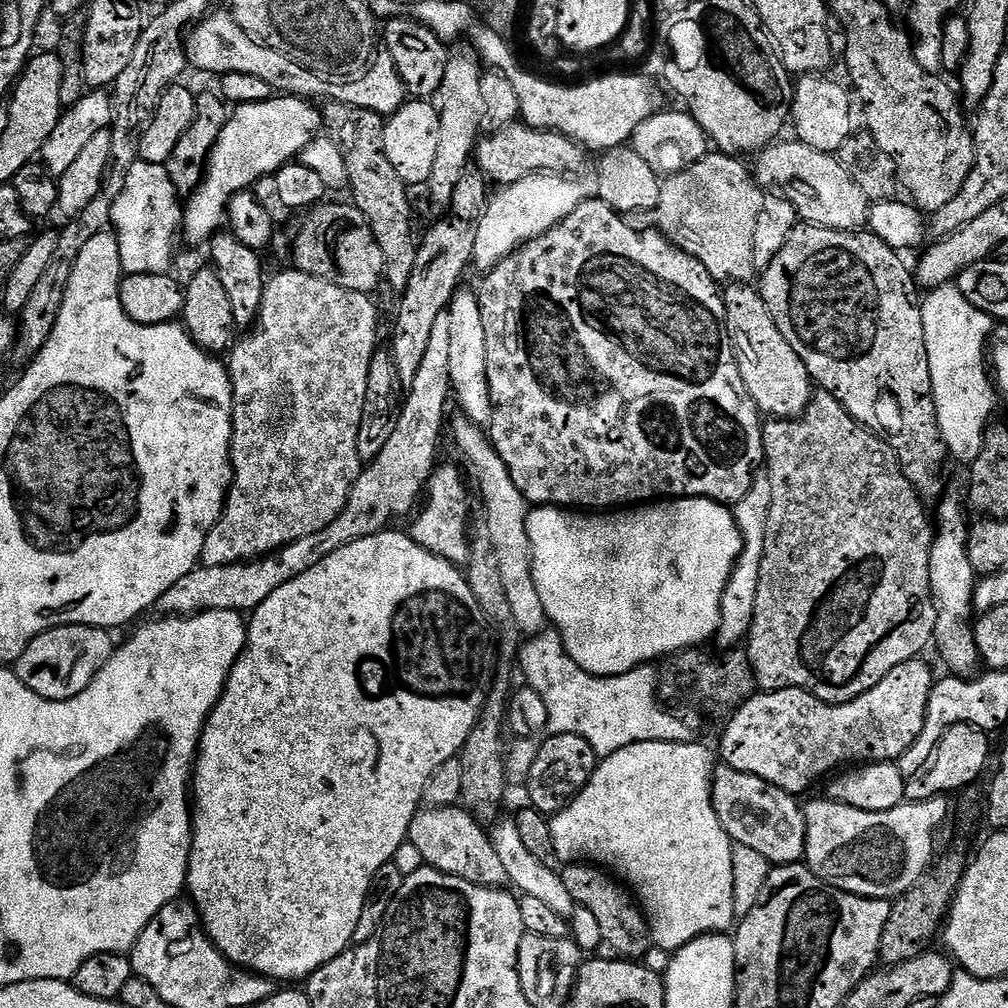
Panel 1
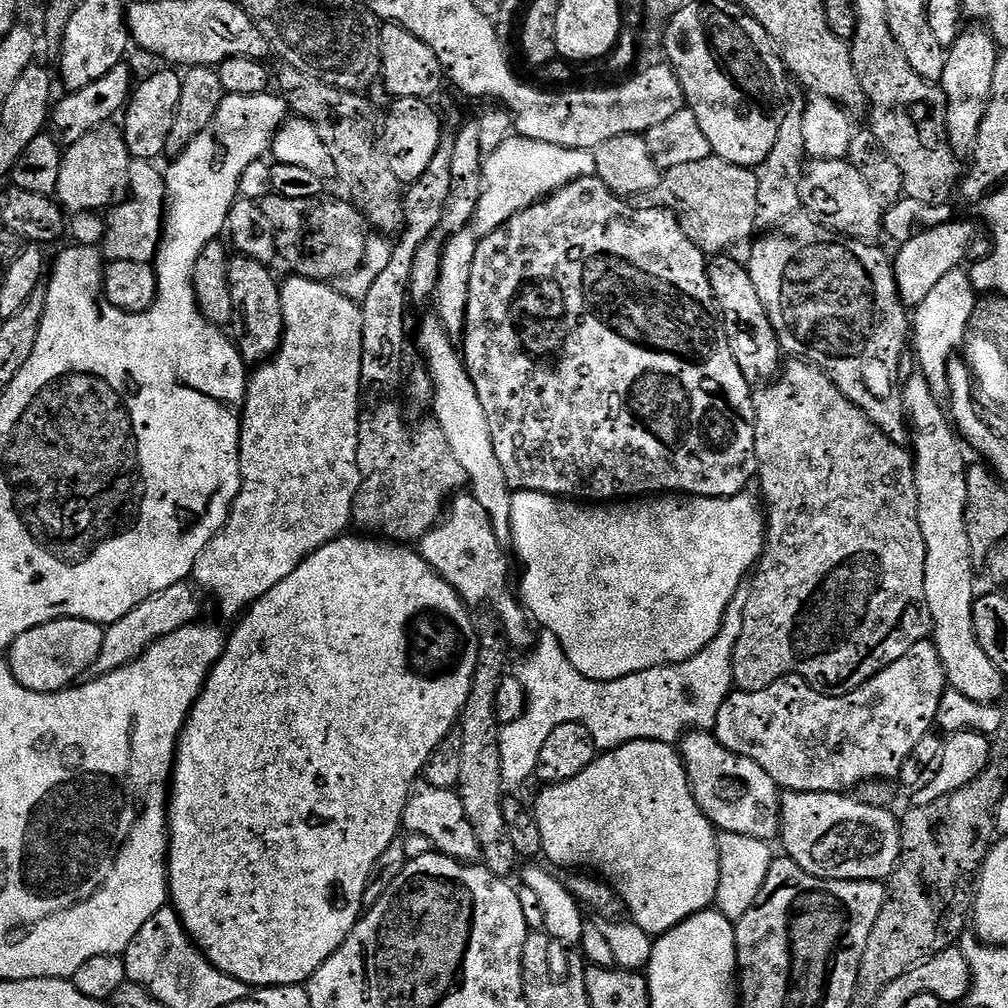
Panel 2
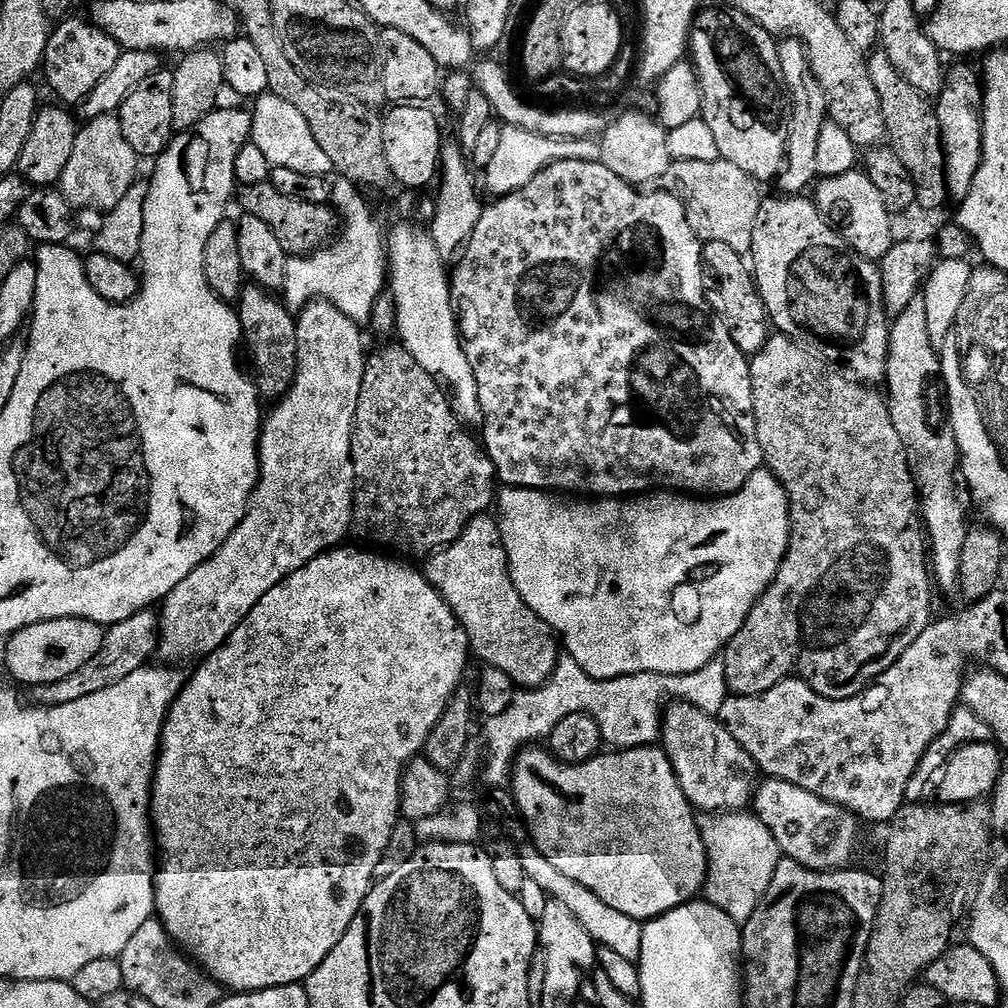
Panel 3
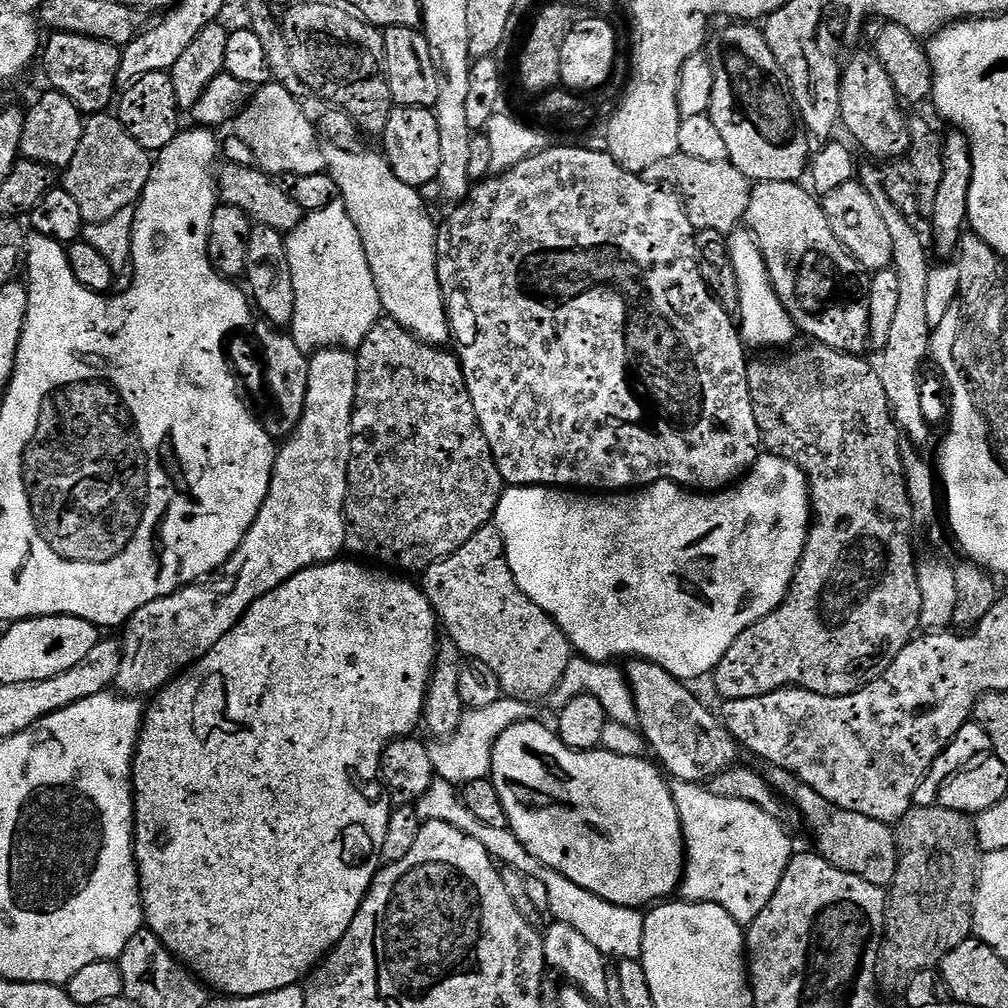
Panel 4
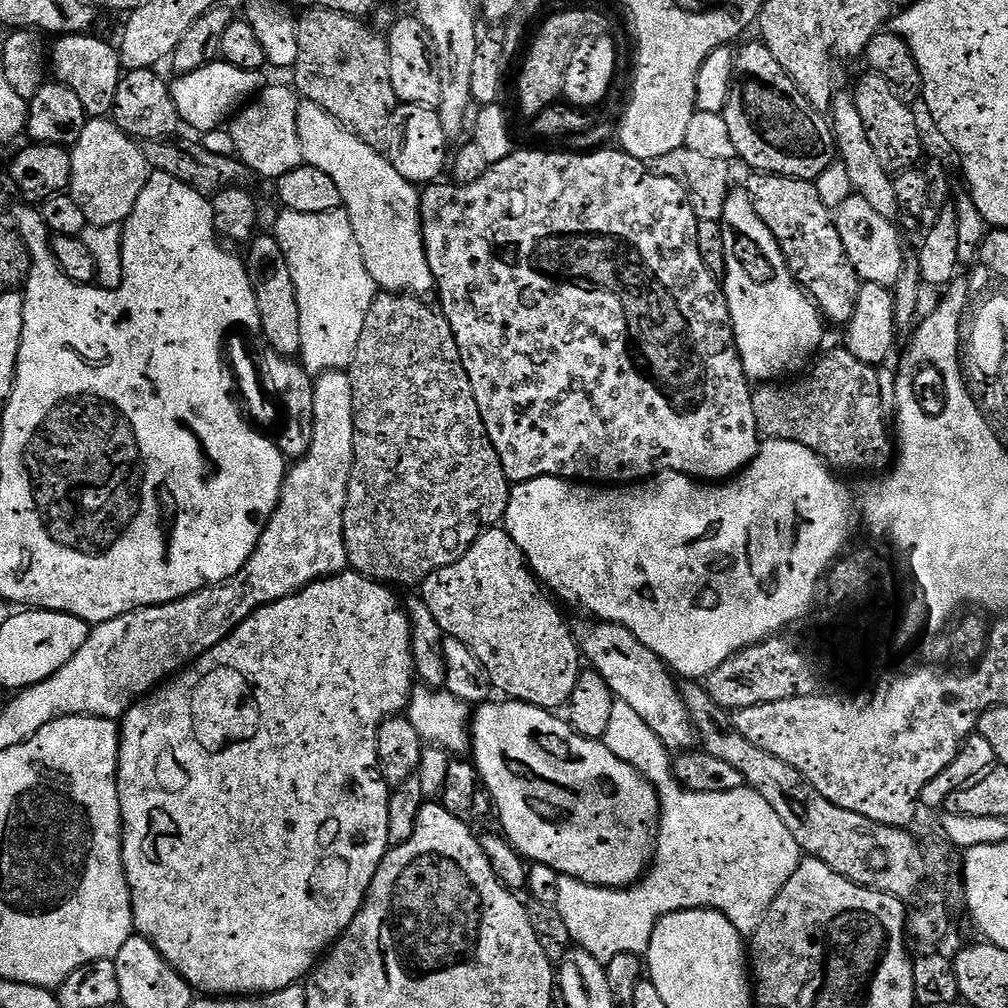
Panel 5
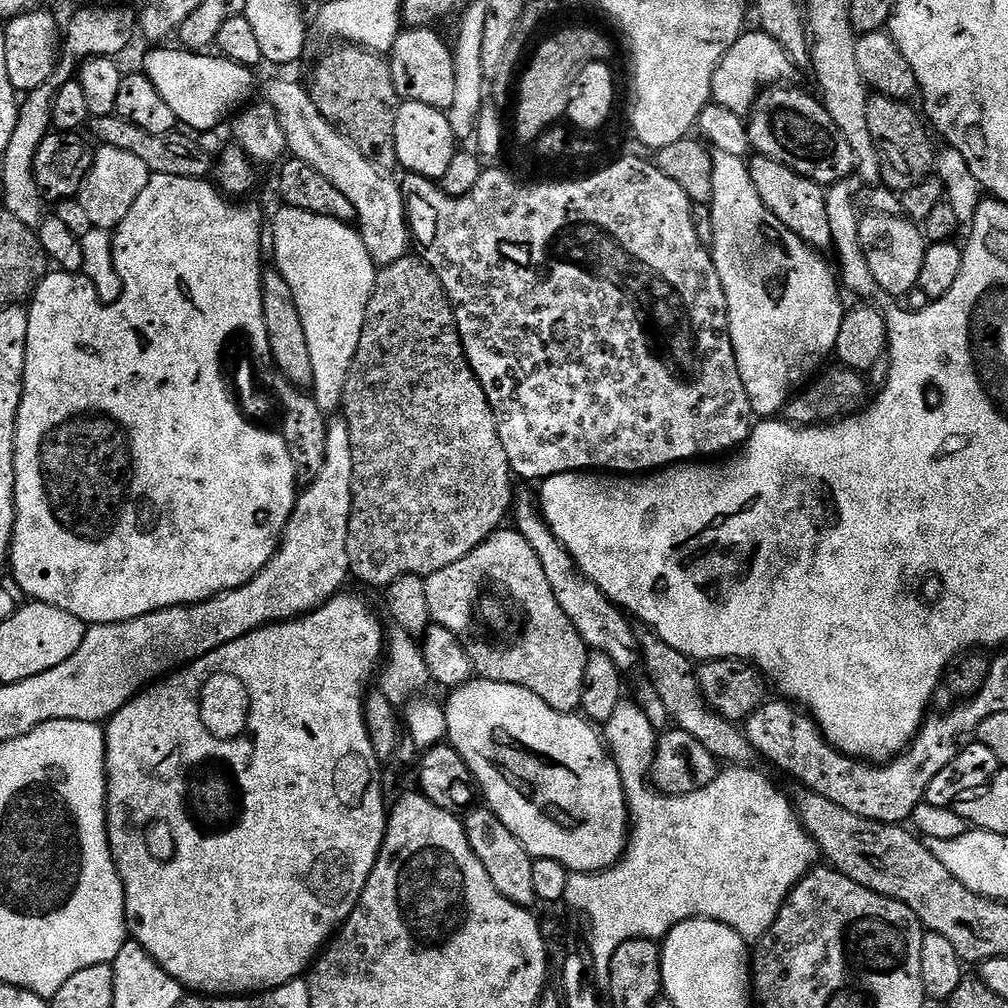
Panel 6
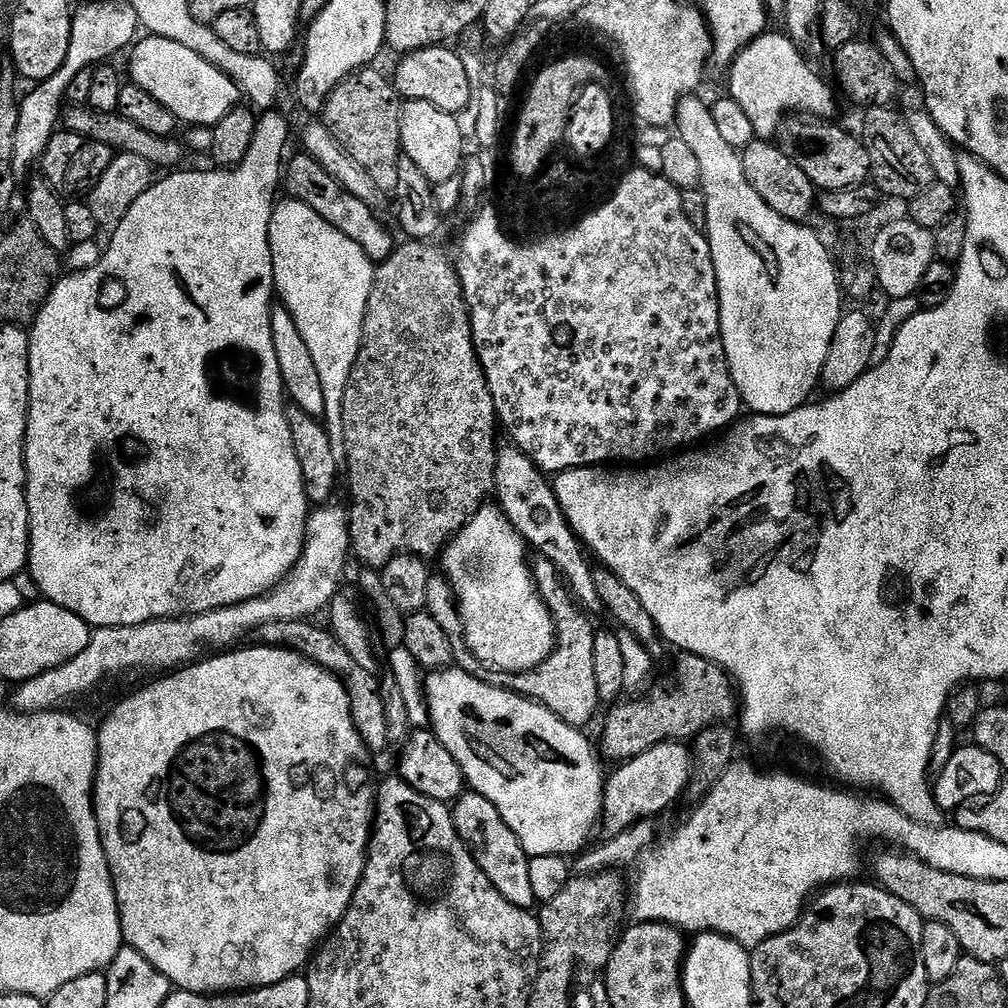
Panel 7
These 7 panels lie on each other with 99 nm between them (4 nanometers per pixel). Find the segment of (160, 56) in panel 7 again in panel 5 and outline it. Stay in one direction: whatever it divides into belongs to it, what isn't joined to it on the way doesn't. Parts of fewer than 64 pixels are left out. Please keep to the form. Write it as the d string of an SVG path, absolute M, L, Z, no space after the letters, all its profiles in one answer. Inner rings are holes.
M223 62L207 64L193 72L177 75L175 77L177 80L171 81L174 106L178 110L181 121L187 127L189 124L197 134L214 131L233 115L234 110L248 104L263 91L266 87L264 75L263 71L238 70Z

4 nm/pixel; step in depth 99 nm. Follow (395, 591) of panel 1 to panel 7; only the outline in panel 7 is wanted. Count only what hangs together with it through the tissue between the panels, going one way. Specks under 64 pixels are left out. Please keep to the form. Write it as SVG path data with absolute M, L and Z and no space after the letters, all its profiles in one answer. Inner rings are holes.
M237 647L223 654L212 654L212 657L209 655L199 662L161 675L164 676L161 680L126 697L98 728L92 805L96 808L100 841L116 891L123 943L138 950L150 966L166 974L168 981L181 992L239 994L274 986L297 975L346 914L364 877L364 863L368 860L377 785L374 780L372 784L373 757L354 726L344 683L334 673L327 672L291 648L255 647Z

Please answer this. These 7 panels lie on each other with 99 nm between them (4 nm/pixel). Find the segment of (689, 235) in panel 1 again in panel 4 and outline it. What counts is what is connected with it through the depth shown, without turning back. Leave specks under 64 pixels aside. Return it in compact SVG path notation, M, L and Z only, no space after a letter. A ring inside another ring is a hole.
M679 151L670 158L662 158L662 162L654 162L654 166L646 169L642 175L654 184L671 186L681 192L692 227L697 230L705 228L731 234L745 223L752 184L729 159L706 162L702 158L690 158Z

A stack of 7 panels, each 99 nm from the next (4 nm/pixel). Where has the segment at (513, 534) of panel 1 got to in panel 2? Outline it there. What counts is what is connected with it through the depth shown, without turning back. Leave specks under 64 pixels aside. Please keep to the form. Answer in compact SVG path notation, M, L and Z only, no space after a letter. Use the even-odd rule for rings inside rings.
M436 314L426 317L420 324L420 352L428 359L424 360L433 382L430 408L436 415L433 416L435 423L439 424L442 434L446 434L446 442L450 442L450 450L454 450L454 458L458 458L462 470L466 470L471 496L478 498L478 503L486 509L486 514L490 514L494 534L498 534L501 542L511 541L510 506L514 490L508 485L506 474L502 474L498 454L494 454L490 422L486 422L486 410L482 410L478 390L474 390L474 382L470 378L468 367L464 365L463 355Z

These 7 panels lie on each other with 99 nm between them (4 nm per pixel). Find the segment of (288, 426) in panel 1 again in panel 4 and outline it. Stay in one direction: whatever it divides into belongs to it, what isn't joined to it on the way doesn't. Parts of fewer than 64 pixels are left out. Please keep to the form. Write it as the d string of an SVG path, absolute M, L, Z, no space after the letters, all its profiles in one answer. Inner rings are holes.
M339 346L321 348L309 359L308 365L310 386L306 390L306 410L302 414L302 422L298 422L291 436L279 445L266 502L262 502L262 510L258 510L254 526L250 526L246 538L242 538L242 546L234 550L224 567L207 582L189 584L142 606L123 625L120 669L114 683L123 695L148 698L159 692L185 668L192 667L202 659L244 617L244 611L258 598L304 568L313 568L315 564L331 564L345 551L344 503L348 493L348 460L352 456L356 358L351 351Z

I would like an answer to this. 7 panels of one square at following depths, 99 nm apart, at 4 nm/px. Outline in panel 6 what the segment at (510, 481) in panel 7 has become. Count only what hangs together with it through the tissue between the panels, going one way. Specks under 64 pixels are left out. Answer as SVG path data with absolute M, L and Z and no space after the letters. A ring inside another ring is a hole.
M517 495L514 500L514 527L516 531L534 546L534 554L538 554L538 562L542 562L542 570L546 570L546 578L550 582L550 590L554 590L554 598L558 598L558 606L566 613L566 618L578 630L578 634L584 643L593 652L600 652L610 663L620 669L621 673L629 674L641 667L640 647L636 641L636 628L633 621L617 606L613 604L590 578L580 573L580 567L574 562L574 558L558 542L556 535L548 529L548 524L541 516L539 507L528 496Z

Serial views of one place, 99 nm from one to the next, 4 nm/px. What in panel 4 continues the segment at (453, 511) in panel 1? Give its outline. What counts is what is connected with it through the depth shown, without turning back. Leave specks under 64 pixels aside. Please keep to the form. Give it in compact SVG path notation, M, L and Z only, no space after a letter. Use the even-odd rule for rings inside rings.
M495 526L478 530L466 546L454 550L445 560L431 564L422 573L422 587L430 606L436 612L436 619L443 631L458 646L461 657L481 660L494 670L500 683L500 691L505 697L533 702L547 701L566 674L566 666L574 659L572 643L563 629L556 624L546 610L542 610L514 582L514 574L504 553L502 534Z

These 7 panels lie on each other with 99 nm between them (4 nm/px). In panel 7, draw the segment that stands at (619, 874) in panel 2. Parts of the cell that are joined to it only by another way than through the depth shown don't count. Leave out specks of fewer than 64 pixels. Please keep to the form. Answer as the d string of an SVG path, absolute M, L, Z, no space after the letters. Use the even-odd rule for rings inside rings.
M455 666L427 673L424 693L428 696L431 731L454 754L454 762L462 766L467 787L494 802L498 814L502 814L502 822L514 830L529 857L554 854L572 858L589 847L588 839L596 828L598 832L602 820L606 772L600 769L602 760L593 741L591 744L581 729L562 722L562 718L546 710L537 700L527 700L517 692L490 686Z

